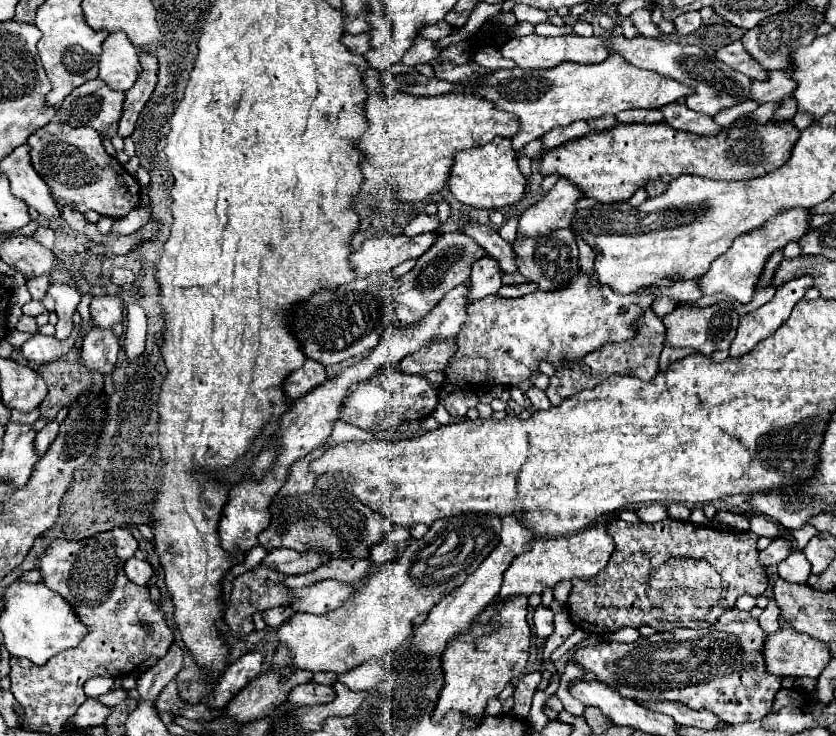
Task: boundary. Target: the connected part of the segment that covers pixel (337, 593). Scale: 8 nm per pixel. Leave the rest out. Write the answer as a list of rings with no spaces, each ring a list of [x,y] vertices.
[[[320,580],[306,588],[292,588],[290,606],[294,612],[310,612],[310,614],[326,614],[340,608],[356,588],[338,580]]]

